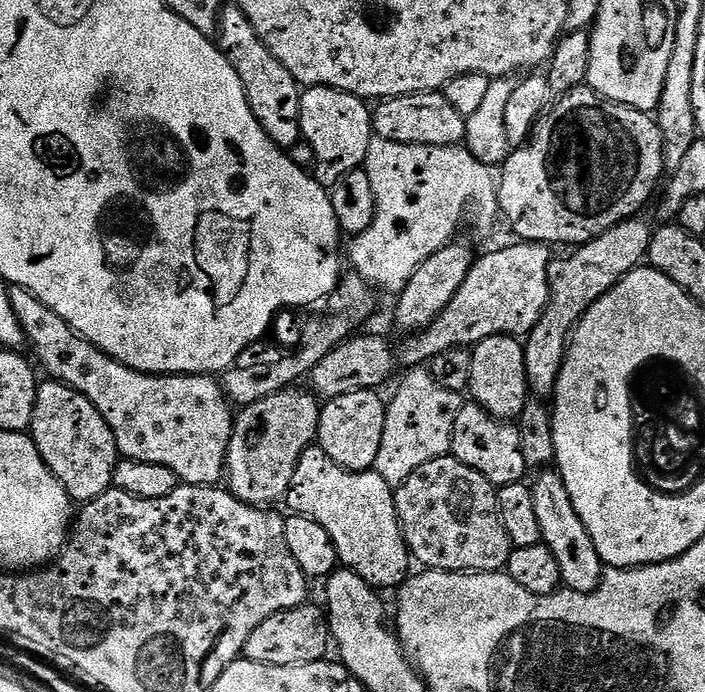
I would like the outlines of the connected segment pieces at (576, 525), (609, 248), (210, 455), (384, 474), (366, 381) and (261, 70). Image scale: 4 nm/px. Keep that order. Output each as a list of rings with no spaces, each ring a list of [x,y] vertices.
[[[540,470],[535,473],[536,481],[531,481],[534,510],[538,513],[538,524],[542,526],[542,541],[554,554],[560,570],[563,587],[570,592],[593,592],[604,579],[606,566],[600,560],[594,542],[574,510],[574,502],[566,490],[566,482],[559,471]]]
[[[637,214],[629,220],[610,226],[610,230],[579,245],[573,251],[576,253],[565,260],[553,259],[548,268],[548,285],[552,291],[548,305],[534,330],[523,341],[528,387],[533,397],[547,398],[546,396],[551,397],[555,393],[572,333],[576,331],[577,324],[590,310],[590,306],[594,306],[594,302],[605,296],[623,276],[628,276],[645,263],[654,224],[642,217],[643,215]]]
[[[9,287],[8,297],[10,298],[10,306],[14,308],[14,314],[18,318],[18,322],[24,331],[24,339],[27,347],[32,347],[31,355],[38,361],[39,367],[49,373],[51,379],[61,381],[68,384],[74,390],[78,390],[83,394],[89,402],[98,410],[98,414],[102,414],[102,418],[106,418],[106,426],[110,426],[110,430],[114,434],[114,442],[116,443],[116,451],[125,460],[137,460],[138,462],[154,462],[154,466],[166,466],[170,470],[174,470],[177,481],[185,484],[202,484],[205,486],[216,486],[221,483],[222,477],[226,472],[228,463],[228,447],[230,446],[230,438],[232,437],[232,426],[234,423],[234,408],[227,396],[224,395],[224,385],[215,375],[205,374],[203,376],[157,376],[150,372],[139,372],[133,368],[127,368],[122,362],[118,362],[114,357],[107,356],[101,348],[96,348],[89,340],[83,340],[81,336],[76,335],[72,328],[62,322],[62,318],[58,318],[58,314],[54,314],[54,310],[50,310],[42,302],[38,302],[38,298],[34,298],[30,294],[30,290]]]
[[[424,366],[407,369],[404,381],[396,388],[396,397],[386,404],[386,426],[382,430],[382,446],[378,446],[375,472],[388,484],[398,486],[426,462],[442,458],[452,451],[454,422],[458,410],[465,401],[461,393],[446,390],[432,377],[431,371]]]
[[[356,335],[341,340],[308,373],[306,380],[312,383],[310,391],[317,400],[327,402],[342,398],[342,394],[354,394],[358,390],[370,392],[383,389],[383,384],[395,374],[396,352],[391,342],[380,336]]]
[[[234,2],[225,3],[224,9],[220,11],[220,30],[218,33],[218,47],[227,56],[234,66],[242,86],[246,90],[246,102],[258,118],[262,130],[276,143],[285,150],[290,150],[296,144],[301,143],[300,135],[300,94],[302,85],[270,54],[266,42],[258,38],[258,30],[242,14],[242,10]]]

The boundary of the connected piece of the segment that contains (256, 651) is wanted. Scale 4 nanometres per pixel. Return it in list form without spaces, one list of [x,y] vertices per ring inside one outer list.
[[[305,602],[299,608],[274,614],[250,634],[242,653],[243,659],[262,662],[266,666],[294,666],[309,664],[325,659],[330,652],[328,618],[323,607],[315,608],[312,602]]]

